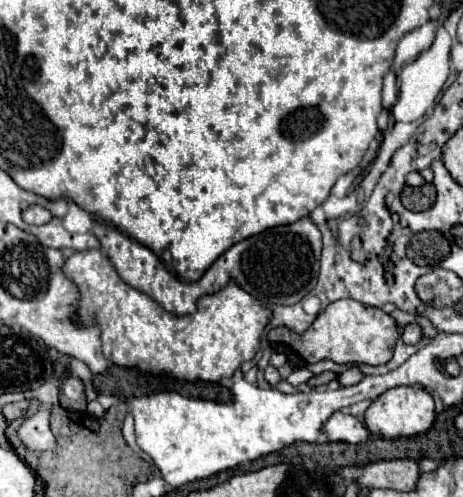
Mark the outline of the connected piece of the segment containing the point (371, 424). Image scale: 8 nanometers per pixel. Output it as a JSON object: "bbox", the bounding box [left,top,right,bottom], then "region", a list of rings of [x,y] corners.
{"bbox":[364,387,434,439],"region":[[[394,387],[382,393],[372,405],[366,409],[364,423],[372,435],[382,439],[398,439],[398,437],[416,437],[432,427],[434,421],[434,399],[422,387]]]}

